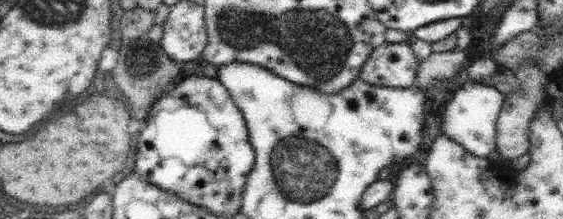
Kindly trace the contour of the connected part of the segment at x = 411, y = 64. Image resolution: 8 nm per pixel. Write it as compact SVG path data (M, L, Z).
M384 43L376 46L361 68L360 78L369 85L408 88L416 84L420 60L407 44Z

